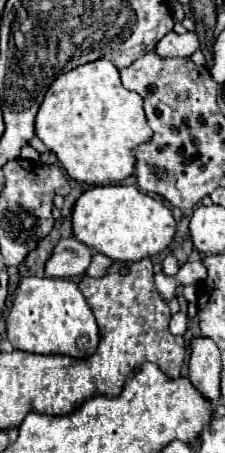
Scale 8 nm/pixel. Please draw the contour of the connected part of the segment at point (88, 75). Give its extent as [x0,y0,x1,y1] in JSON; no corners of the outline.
[36,59,152,185]

